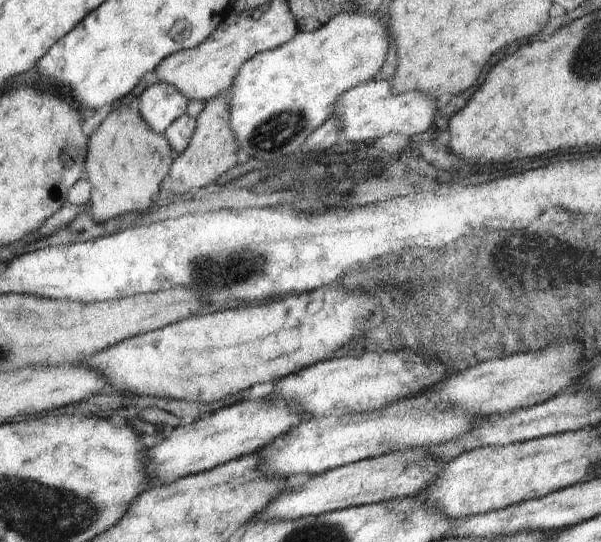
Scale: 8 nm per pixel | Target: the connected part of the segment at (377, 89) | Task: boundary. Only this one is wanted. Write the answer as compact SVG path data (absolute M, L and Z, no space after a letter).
M373 79L360 83L340 95L335 104L334 115L341 120L347 141L375 141L387 133L405 133L412 136L425 133L429 127L433 127L438 114L435 96L420 91L396 94L392 92L391 87L389 79Z

